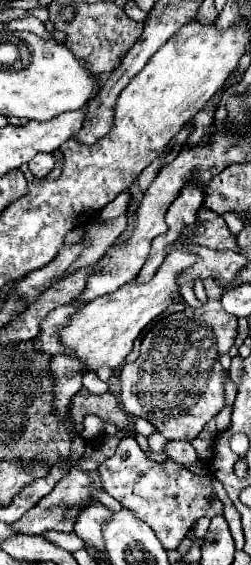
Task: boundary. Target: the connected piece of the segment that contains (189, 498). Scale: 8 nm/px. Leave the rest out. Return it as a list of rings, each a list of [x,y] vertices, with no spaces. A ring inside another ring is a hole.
[[[130,435],[120,441],[116,453],[110,459],[100,463],[98,473],[102,477],[102,487],[106,493],[120,501],[122,507],[132,509],[136,517],[144,519],[144,523],[156,533],[164,549],[176,549],[200,517],[212,519],[216,515],[222,515],[224,505],[212,491],[210,475],[196,475],[182,467],[198,461],[190,441],[168,441],[164,445],[164,453],[172,461],[166,459],[162,463],[154,463],[146,459],[134,435]],[[174,461],[178,461],[180,465]]]

